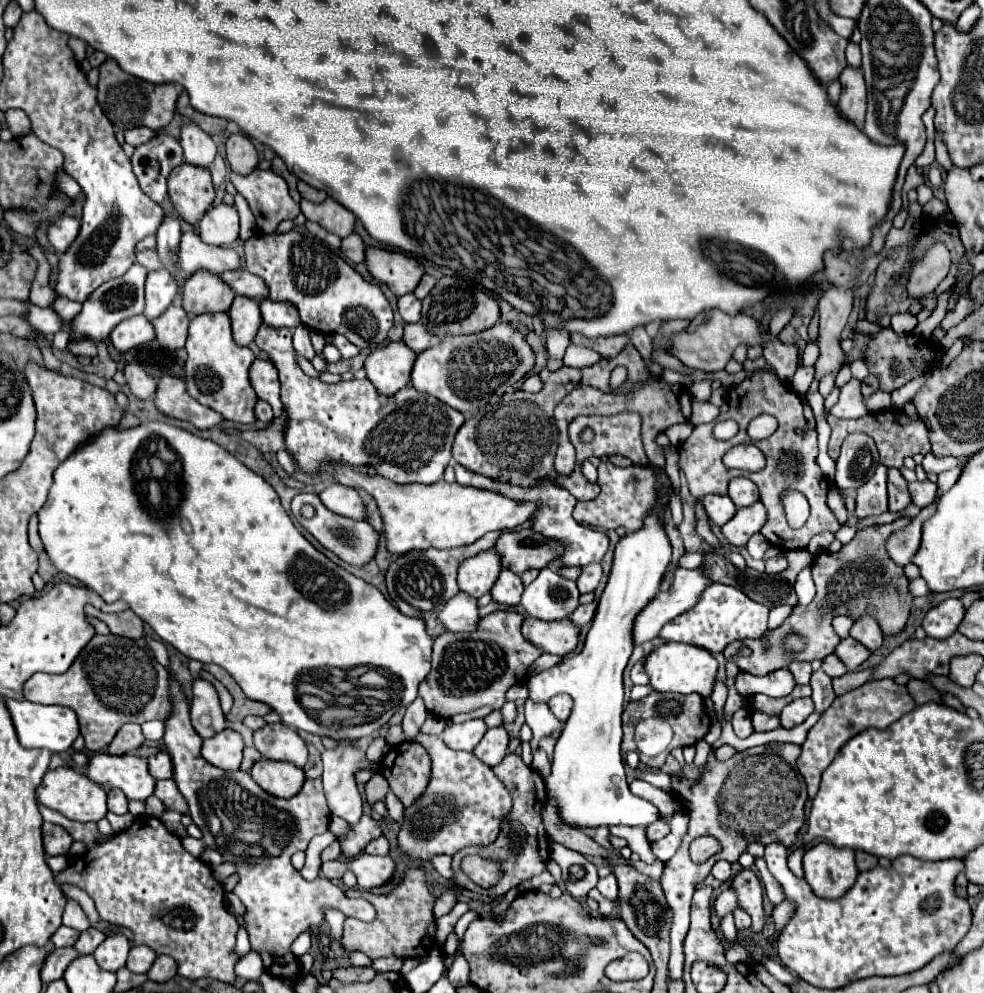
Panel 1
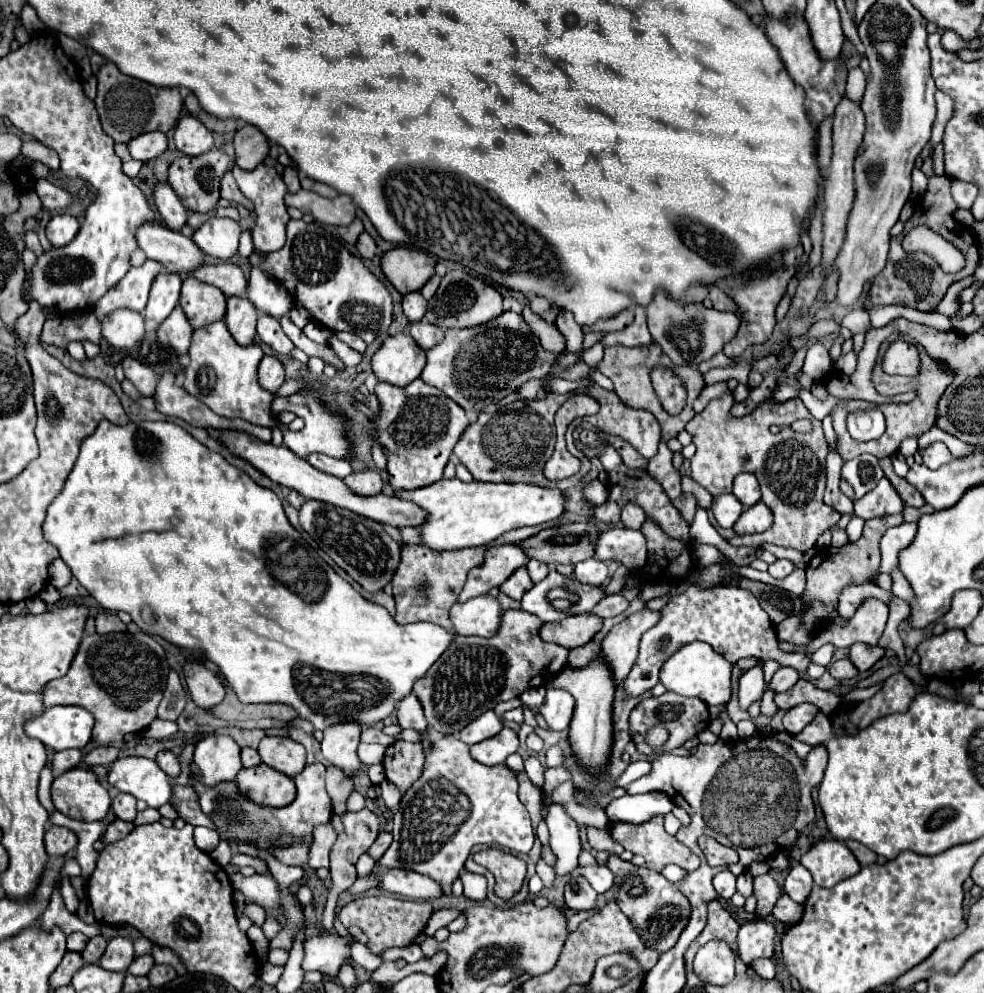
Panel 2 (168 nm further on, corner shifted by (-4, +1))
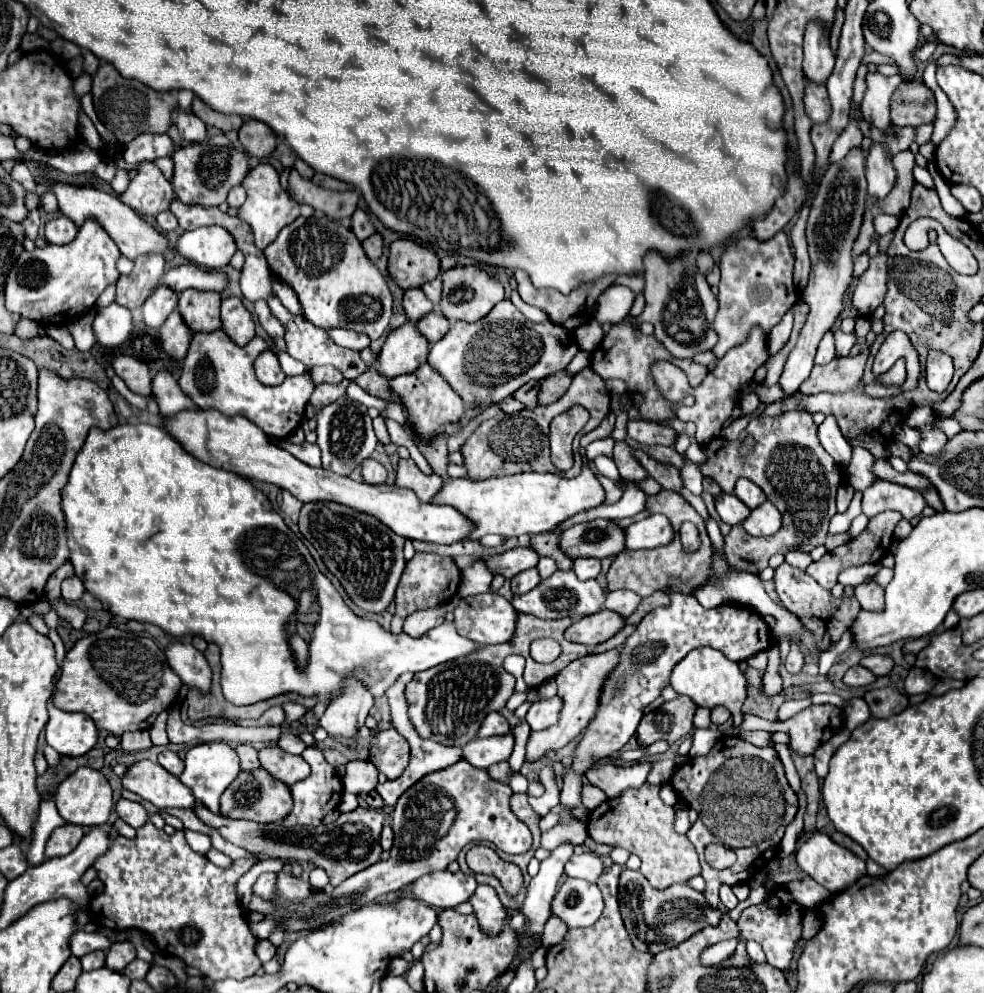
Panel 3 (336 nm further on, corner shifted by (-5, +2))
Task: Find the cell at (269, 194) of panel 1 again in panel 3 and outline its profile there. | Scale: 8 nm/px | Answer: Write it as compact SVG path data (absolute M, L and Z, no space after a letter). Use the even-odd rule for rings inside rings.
M257 164L255 168L251 168L247 178L243 180L243 188L247 190L247 200L239 208L237 216L239 220L249 224L255 238L255 246L265 250L277 238L281 228L291 224L299 216L299 204L281 188L279 174L271 164Z

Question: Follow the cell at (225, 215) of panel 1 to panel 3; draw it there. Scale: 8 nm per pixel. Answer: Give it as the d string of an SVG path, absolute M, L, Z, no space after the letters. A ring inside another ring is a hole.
M207 226L183 232L173 250L187 262L205 270L221 270L235 254L235 240L227 230L221 230L221 226Z

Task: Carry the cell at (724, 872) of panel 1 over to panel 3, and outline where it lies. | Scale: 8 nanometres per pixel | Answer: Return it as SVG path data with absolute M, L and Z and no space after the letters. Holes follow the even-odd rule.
M721 886L721 902L723 902L723 906L727 908L727 910L733 910L737 904L739 904L739 900L735 898L735 894L733 894L733 890L731 890L731 886Z

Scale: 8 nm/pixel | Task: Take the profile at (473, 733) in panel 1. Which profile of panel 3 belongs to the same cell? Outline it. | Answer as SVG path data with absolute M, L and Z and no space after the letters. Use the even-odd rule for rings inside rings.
M491 712L487 714L487 718L483 720L481 728L479 728L479 736L495 736L495 734L507 734L511 732L511 726L507 722L505 716L501 716L499 712Z

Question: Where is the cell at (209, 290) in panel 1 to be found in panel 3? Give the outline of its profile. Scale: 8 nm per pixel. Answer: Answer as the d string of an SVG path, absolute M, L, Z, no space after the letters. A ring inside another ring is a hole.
M185 290L179 294L179 314L193 332L213 332L221 328L219 292Z

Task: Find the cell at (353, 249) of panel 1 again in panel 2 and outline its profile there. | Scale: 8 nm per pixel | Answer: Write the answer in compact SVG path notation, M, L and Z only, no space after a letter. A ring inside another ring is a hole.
M364 231L364 233L358 237L356 249L358 249L360 257L364 257L364 259L372 259L372 257L374 257L374 253L376 253L376 243L374 243L374 241L372 241L372 237Z

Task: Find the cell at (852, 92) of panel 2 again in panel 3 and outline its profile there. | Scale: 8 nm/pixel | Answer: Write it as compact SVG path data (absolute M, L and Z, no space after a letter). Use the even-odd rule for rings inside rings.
M851 120L849 126L845 128L845 132L841 132L839 138L837 138L835 144L833 144L831 162L839 162L851 148L859 148L859 146L861 146L861 140L863 140L863 134L859 132L857 122Z

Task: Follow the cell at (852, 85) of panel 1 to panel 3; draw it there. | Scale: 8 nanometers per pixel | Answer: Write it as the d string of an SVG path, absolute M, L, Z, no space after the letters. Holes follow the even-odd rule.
M853 148L841 162L831 164L827 174L823 176L819 190L811 202L811 212L807 220L807 246L811 260L809 284L803 290L803 300L809 304L809 316L805 326L799 332L797 344L791 350L785 370L781 374L779 386L785 392L785 398L791 398L799 386L809 378L817 346L821 338L833 328L835 320L843 312L843 296L853 284L853 242L859 236L859 228L863 222L863 210L867 200L867 182L865 182L865 150Z

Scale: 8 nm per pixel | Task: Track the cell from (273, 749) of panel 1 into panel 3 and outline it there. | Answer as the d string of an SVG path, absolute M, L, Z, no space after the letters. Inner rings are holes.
M267 746L259 750L259 762L273 778L287 786L293 786L295 782L309 776L309 764L301 756L283 752L279 746Z

